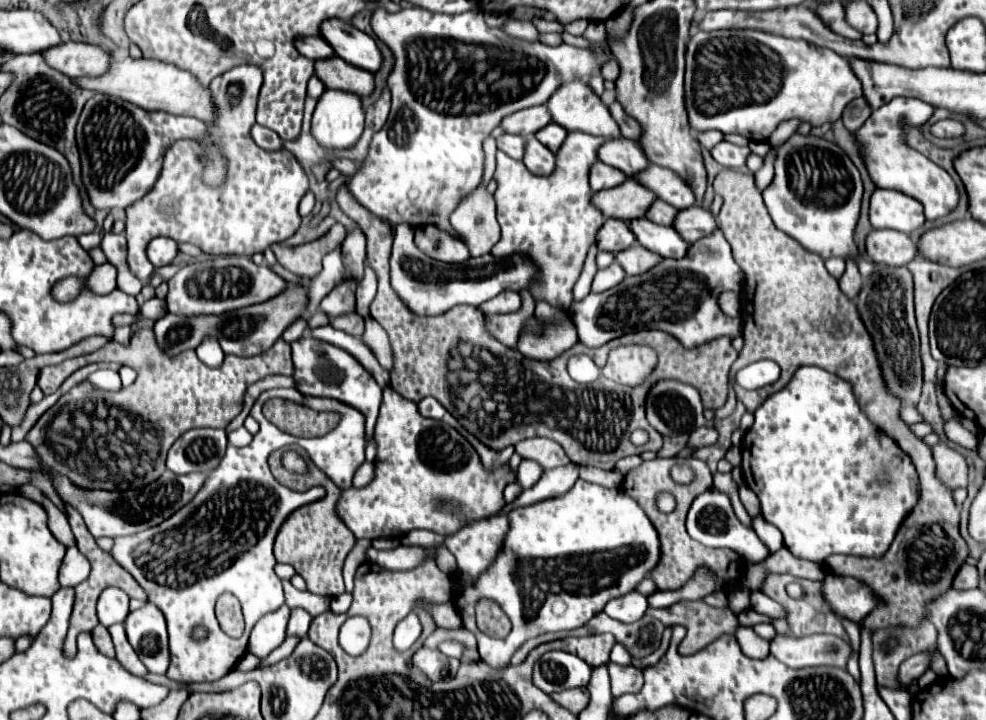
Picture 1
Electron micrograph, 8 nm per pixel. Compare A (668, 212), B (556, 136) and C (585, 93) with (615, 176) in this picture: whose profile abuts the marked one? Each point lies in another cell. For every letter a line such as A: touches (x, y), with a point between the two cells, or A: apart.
A: apart
B: apart
C: apart

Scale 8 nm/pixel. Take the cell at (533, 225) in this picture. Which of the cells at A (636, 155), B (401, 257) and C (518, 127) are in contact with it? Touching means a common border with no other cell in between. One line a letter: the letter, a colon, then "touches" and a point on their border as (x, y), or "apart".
A: touches (600, 147)
B: touches (520, 251)
C: apart

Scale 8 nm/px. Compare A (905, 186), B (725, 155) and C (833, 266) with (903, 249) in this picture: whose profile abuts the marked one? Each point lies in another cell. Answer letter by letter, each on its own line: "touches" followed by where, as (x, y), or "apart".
A: apart
B: apart
C: apart

